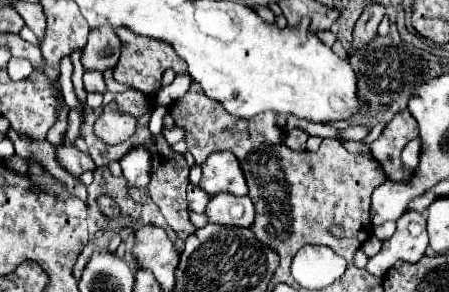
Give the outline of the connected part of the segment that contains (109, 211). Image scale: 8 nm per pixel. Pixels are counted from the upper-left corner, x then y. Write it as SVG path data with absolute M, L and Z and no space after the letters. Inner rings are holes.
M102 195L102 197L98 199L98 205L100 205L100 211L102 211L106 217L110 217L110 219L120 217L120 209L118 209L118 205L116 205L110 197Z

